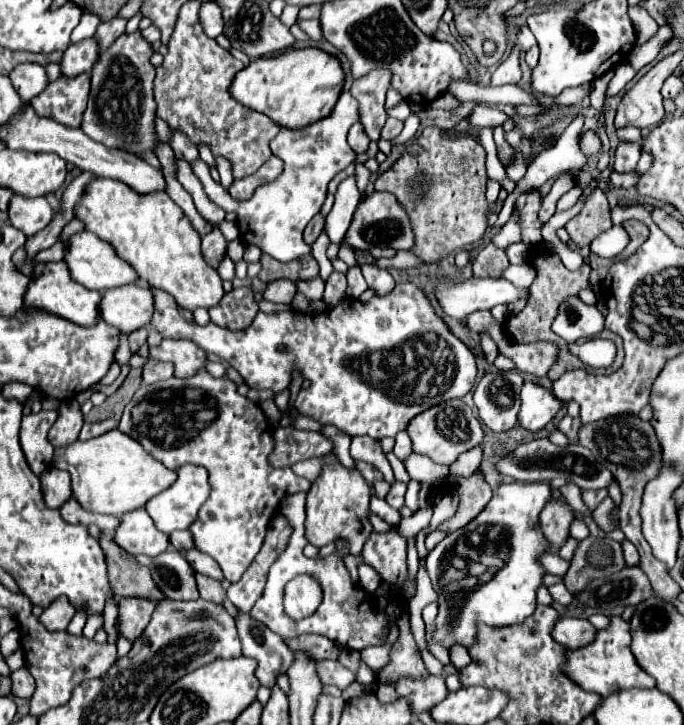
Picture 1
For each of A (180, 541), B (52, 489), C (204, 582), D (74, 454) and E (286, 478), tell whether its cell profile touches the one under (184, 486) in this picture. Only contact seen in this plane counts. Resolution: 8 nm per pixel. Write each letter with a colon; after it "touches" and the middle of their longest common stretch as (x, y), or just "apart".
A: touches (179, 529)
B: apart
C: apart
D: touches (164, 489)
E: touches (208, 480)

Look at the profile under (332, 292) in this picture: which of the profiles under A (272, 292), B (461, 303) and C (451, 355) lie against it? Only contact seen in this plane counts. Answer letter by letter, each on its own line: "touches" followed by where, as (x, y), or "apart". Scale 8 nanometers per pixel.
A: apart
B: apart
C: touches (337, 303)

